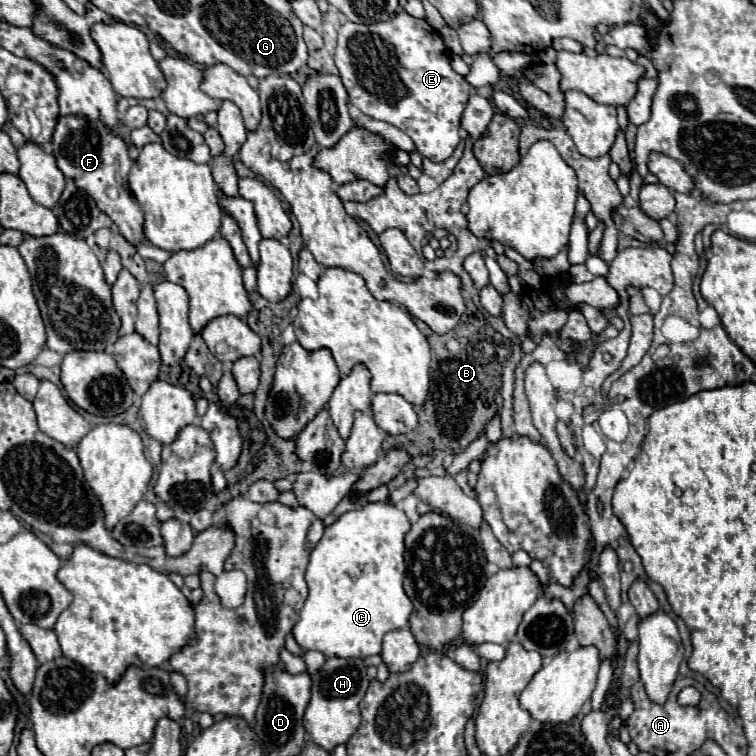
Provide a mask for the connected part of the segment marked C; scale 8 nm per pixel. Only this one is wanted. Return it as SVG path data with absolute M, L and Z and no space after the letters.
M365 503L361 509L347 511L333 525L325 527L325 533L311 553L307 565L309 597L301 609L299 621L293 627L297 643L309 651L321 651L325 657L359 657L377 655L381 651L381 639L387 631L403 629L409 623L413 603L403 591L405 561L403 561L403 537L409 531L409 521L403 511L393 503Z

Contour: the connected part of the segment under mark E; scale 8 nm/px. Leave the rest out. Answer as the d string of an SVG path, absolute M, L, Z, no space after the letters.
M405 11L397 13L385 23L373 23L373 25L357 25L347 21L339 29L337 49L335 49L335 65L339 69L341 81L349 93L349 99L355 107L359 107L365 115L391 123L397 129L405 131L417 151L435 161L445 161L461 141L459 123L461 115L467 107L467 99L471 93L471 85L465 81L465 77L457 75L449 65L449 49L445 47L439 33L425 21L415 19L407 15Z

